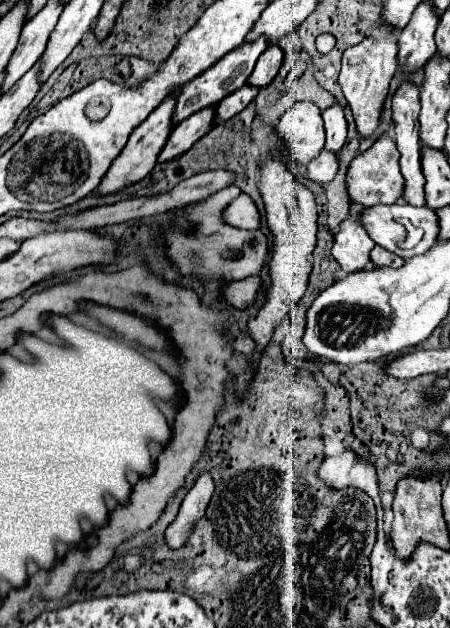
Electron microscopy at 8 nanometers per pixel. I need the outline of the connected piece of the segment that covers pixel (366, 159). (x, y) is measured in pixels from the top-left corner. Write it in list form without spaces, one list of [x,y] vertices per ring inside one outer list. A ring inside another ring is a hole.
[[[383,134],[369,150],[359,154],[349,170],[347,170],[347,190],[353,202],[361,206],[375,206],[375,204],[393,204],[405,188],[405,178],[399,170],[399,152],[397,144],[389,134]]]

